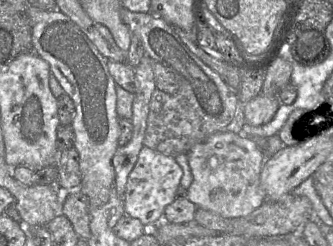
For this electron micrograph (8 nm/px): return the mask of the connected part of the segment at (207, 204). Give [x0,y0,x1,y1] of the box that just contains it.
[186,131,266,219]

